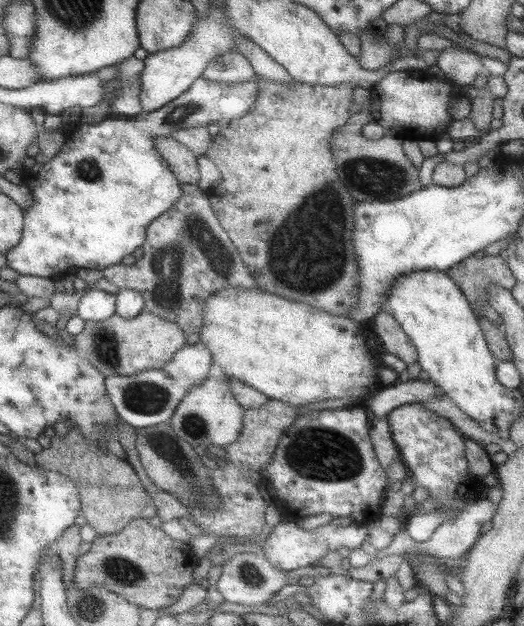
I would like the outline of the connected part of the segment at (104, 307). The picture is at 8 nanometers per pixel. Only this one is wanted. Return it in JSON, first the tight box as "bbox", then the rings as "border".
{"bbox":[77,286,117,321],"border":[[[91,286],[79,300],[77,315],[85,321],[105,321],[116,314],[117,300],[117,294],[107,293]]]}

